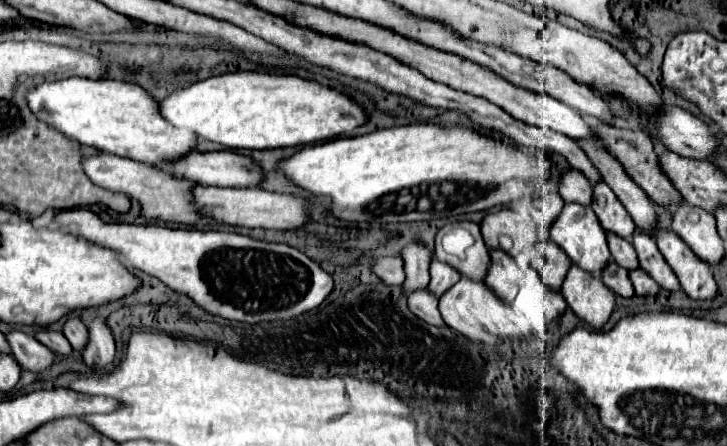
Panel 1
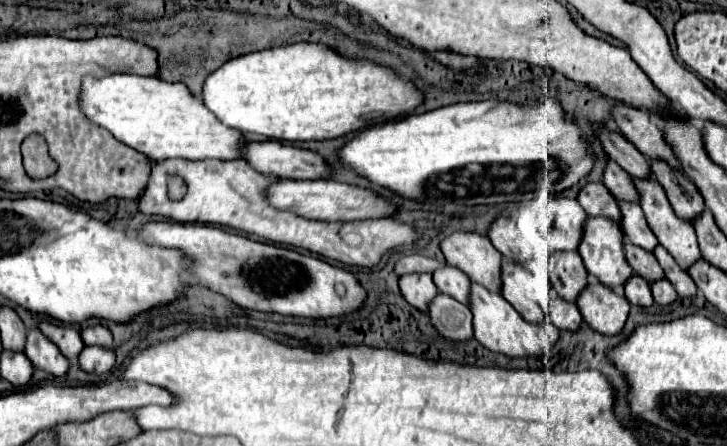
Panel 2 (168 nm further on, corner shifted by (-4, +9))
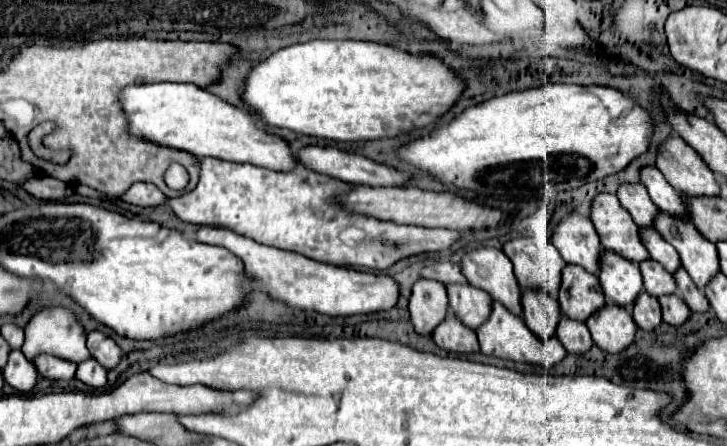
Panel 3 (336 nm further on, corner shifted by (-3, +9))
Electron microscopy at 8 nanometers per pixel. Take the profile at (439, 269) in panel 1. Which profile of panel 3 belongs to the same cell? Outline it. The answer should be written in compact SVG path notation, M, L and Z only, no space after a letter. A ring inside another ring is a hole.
M450 285L446 289L450 299L450 311L466 327L472 327L472 331L476 331L480 323L488 321L488 315L492 311L492 297L486 291L472 285Z

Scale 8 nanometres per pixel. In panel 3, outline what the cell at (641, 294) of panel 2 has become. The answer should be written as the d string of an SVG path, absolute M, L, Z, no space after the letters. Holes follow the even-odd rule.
M642 293L638 299L636 299L636 305L632 309L632 315L634 315L634 321L640 329L644 331L654 331L660 323L662 323L662 311L660 311L660 303L656 297L648 295L648 293Z

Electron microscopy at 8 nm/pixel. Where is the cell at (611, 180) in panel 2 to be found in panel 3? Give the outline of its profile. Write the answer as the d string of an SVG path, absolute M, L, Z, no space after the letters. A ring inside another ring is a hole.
M622 185L618 191L618 199L622 207L628 209L638 227L654 227L658 207L652 203L644 185Z

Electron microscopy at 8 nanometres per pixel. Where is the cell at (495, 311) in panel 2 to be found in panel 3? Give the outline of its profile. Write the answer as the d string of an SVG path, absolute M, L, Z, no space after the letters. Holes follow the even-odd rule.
M494 303L492 307L492 315L490 319L476 331L478 341L480 341L480 349L484 355L494 355L498 359L508 359L514 363L538 363L544 367L554 367L556 363L560 363L560 359L564 359L566 351L562 347L562 343L554 337L550 341L542 341L540 337L536 337L522 321L522 317L512 315L504 305Z

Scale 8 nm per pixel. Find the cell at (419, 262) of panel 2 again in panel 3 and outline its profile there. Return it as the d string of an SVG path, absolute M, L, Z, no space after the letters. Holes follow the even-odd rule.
M444 261L444 263L434 263L430 267L422 269L422 277L424 279L432 279L438 281L442 285L452 285L452 283L468 283L466 277L462 275L462 269L452 263L452 261Z

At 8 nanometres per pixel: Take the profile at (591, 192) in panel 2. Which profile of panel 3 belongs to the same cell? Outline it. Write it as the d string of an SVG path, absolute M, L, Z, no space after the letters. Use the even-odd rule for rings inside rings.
M600 193L592 203L590 219L600 235L600 243L604 249L618 253L620 257L642 263L650 259L648 251L640 243L640 229L628 215L628 211L620 205L616 195Z

